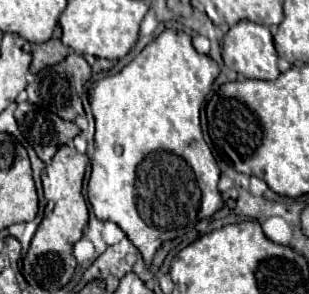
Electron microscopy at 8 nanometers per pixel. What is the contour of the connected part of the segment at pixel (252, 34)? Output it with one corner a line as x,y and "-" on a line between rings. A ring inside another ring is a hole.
240,21
222,39
222,59
232,61
238,75
246,79
276,79
276,49
270,29
252,21

